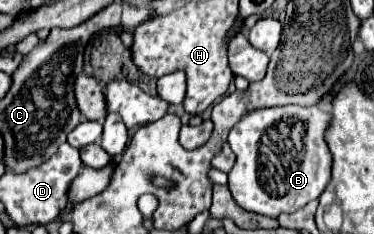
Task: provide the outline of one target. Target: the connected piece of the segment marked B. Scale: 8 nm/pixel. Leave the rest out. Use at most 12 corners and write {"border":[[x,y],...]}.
{"border":[[285,105],[229,133],[229,189],[267,217],[319,199],[331,113]]}

